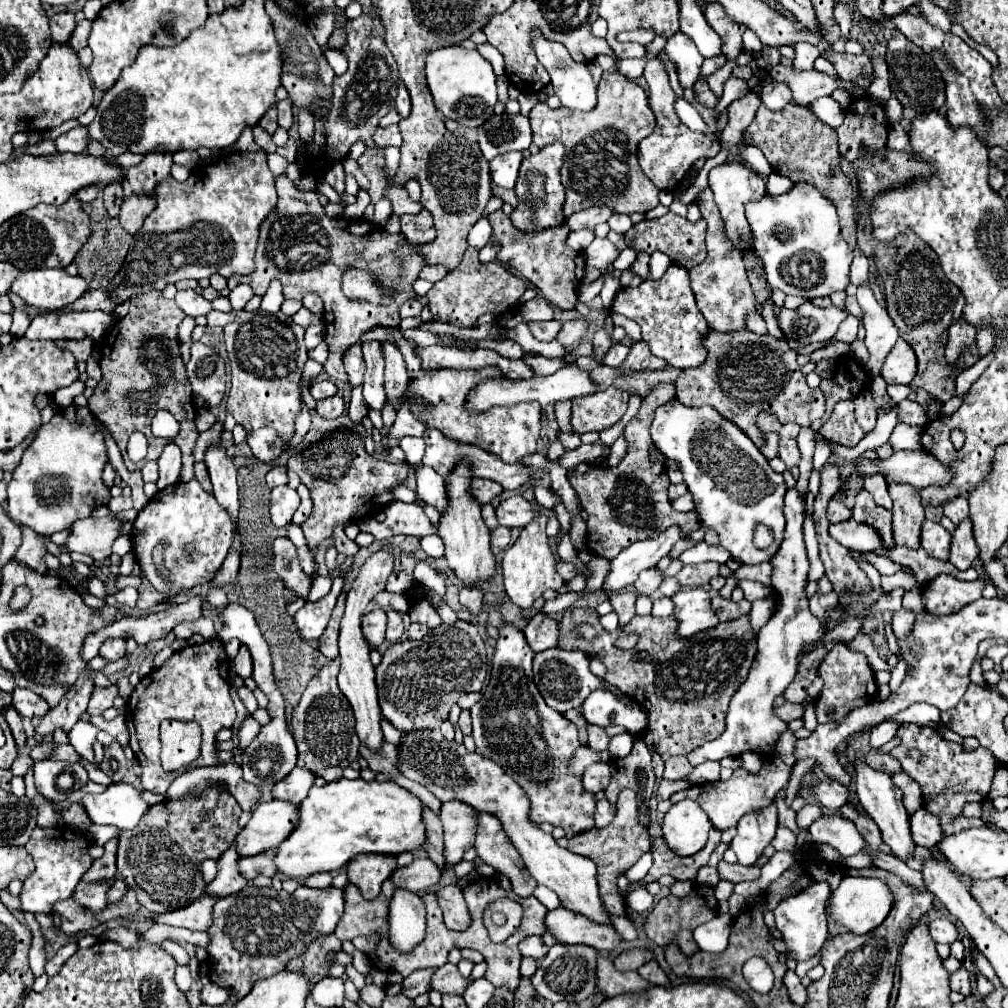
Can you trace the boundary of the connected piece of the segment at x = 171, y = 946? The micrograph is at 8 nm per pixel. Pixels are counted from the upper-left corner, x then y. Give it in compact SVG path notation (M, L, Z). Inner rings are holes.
M165 940L160 944L160 947L163 948L166 952L169 952L169 954L174 957L177 964L184 966L189 964L190 957L188 953L177 943L170 940Z

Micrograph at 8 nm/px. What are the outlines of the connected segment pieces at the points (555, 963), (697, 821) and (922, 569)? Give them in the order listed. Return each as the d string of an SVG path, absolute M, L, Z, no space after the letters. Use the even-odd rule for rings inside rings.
M567 944L553 946L549 954L543 958L537 972L531 976L533 988L551 1002L585 1000L595 992L595 952L597 950L591 950L589 946L567 946Z
M693 800L673 804L663 818L663 838L679 856L691 856L699 852L707 844L711 828L713 824L709 816Z
M895 546L891 552L881 550L879 554L891 558L897 564L909 566L915 574L919 574L919 584L927 584L931 582L931 578L935 580L939 574L951 574L959 580L975 580L979 574L975 572L975 568L969 568L965 572L957 570L955 566L951 566L951 562L943 562L937 558L931 558L923 552L923 548L907 548L907 546Z

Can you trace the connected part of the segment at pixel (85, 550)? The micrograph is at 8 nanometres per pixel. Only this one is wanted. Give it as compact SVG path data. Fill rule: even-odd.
M113 516L105 518L83 518L73 524L73 532L69 536L67 548L71 552L87 554L95 560L105 560L113 554L111 546L119 538L119 530L123 526L125 534L131 534L133 522L119 522Z

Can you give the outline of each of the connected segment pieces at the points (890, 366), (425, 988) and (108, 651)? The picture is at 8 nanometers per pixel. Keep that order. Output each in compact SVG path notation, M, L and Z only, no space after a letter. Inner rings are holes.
M899 338L897 344L887 354L881 376L887 384L909 384L915 378L915 372L917 372L917 358L913 350L907 346L907 342Z
M435 968L415 970L411 976L403 980L403 994L407 998L417 998L419 994L427 994L431 990L431 976L435 974Z
M111 640L103 644L103 650L99 652L101 658L105 658L107 662L115 662L119 658L125 656L125 642L123 640Z

